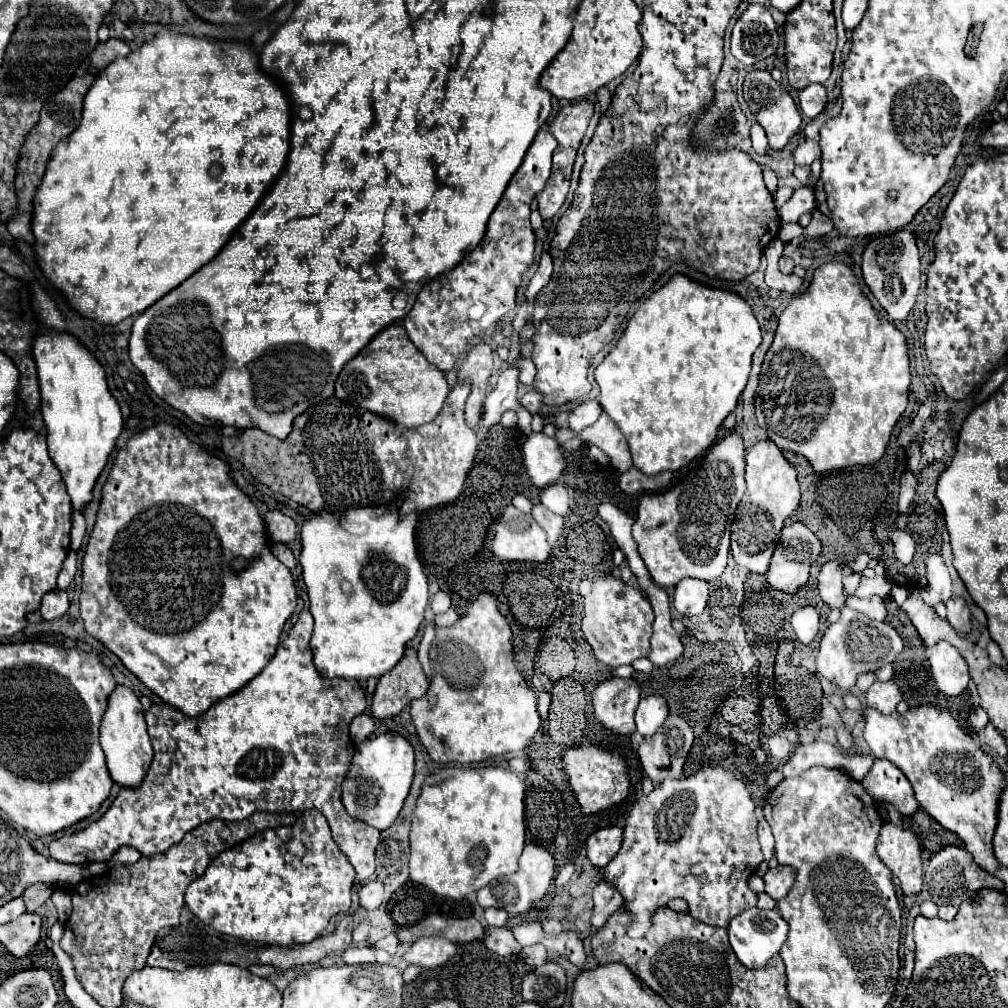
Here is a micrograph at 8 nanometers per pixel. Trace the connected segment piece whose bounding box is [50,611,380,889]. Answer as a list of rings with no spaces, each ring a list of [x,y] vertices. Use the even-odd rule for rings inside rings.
[[[302,611],[300,617],[298,617],[298,623],[290,629],[288,637],[278,645],[276,649],[276,655],[272,657],[272,661],[262,669],[260,675],[256,675],[244,689],[240,689],[238,693],[218,701],[216,705],[212,705],[202,717],[186,717],[184,713],[180,713],[178,709],[170,707],[168,703],[160,703],[160,705],[152,705],[148,711],[144,713],[145,721],[147,724],[148,735],[150,735],[150,741],[152,741],[152,747],[154,747],[154,759],[152,759],[152,765],[144,777],[144,783],[138,787],[138,789],[120,789],[118,797],[114,799],[114,803],[110,805],[110,809],[106,811],[106,815],[98,821],[94,821],[92,825],[88,825],[86,829],[70,835],[68,839],[66,837],[60,837],[56,841],[50,843],[50,857],[60,861],[60,863],[76,863],[76,865],[86,865],[86,863],[94,863],[94,861],[110,861],[114,857],[114,853],[122,847],[122,845],[132,845],[136,847],[142,855],[154,855],[154,853],[164,853],[168,847],[172,847],[174,843],[178,843],[188,831],[192,831],[194,827],[210,821],[210,819],[226,819],[226,821],[242,821],[246,817],[250,817],[254,811],[258,809],[264,809],[264,811],[272,811],[272,813],[302,813],[306,809],[318,809],[330,823],[330,829],[332,829],[332,837],[334,841],[340,845],[342,853],[350,859],[350,863],[354,865],[356,869],[356,881],[354,881],[354,887],[360,889],[362,881],[366,881],[370,875],[374,875],[376,871],[376,859],[374,859],[374,853],[376,853],[376,845],[378,845],[378,839],[380,839],[380,831],[370,827],[370,825],[364,825],[362,821],[354,821],[344,805],[340,803],[340,787],[342,787],[342,781],[348,773],[348,767],[350,767],[350,761],[352,761],[352,755],[354,755],[354,745],[350,741],[350,735],[348,735],[348,727],[350,727],[350,721],[358,715],[358,713],[364,713],[366,709],[366,695],[364,695],[364,687],[358,683],[358,681],[350,681],[350,679],[342,679],[342,677],[336,677],[336,679],[326,679],[322,675],[318,675],[314,663],[312,663],[312,649],[310,649],[310,637],[312,637],[312,629],[314,629],[314,621],[312,621],[312,615],[310,611]]]

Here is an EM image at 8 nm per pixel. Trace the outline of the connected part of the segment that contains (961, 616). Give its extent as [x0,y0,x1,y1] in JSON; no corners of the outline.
[946,597,972,633]

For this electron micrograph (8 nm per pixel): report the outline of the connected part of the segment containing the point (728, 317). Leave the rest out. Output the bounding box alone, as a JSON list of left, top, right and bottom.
[594,275,762,475]

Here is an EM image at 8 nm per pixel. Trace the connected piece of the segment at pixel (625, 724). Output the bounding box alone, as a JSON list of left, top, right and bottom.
[594,677,640,735]

